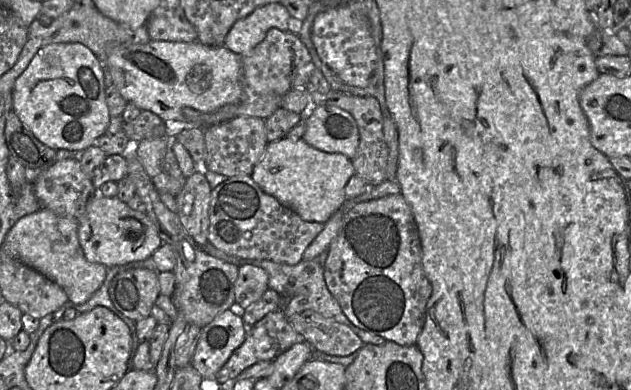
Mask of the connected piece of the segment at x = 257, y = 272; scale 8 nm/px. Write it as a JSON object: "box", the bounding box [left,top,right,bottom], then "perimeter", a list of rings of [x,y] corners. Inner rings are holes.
{"box":[235,263,268,309],"perimeter":[[[252,263],[238,267],[238,277],[235,282],[235,304],[245,309],[259,300],[268,289],[268,273]]]}

